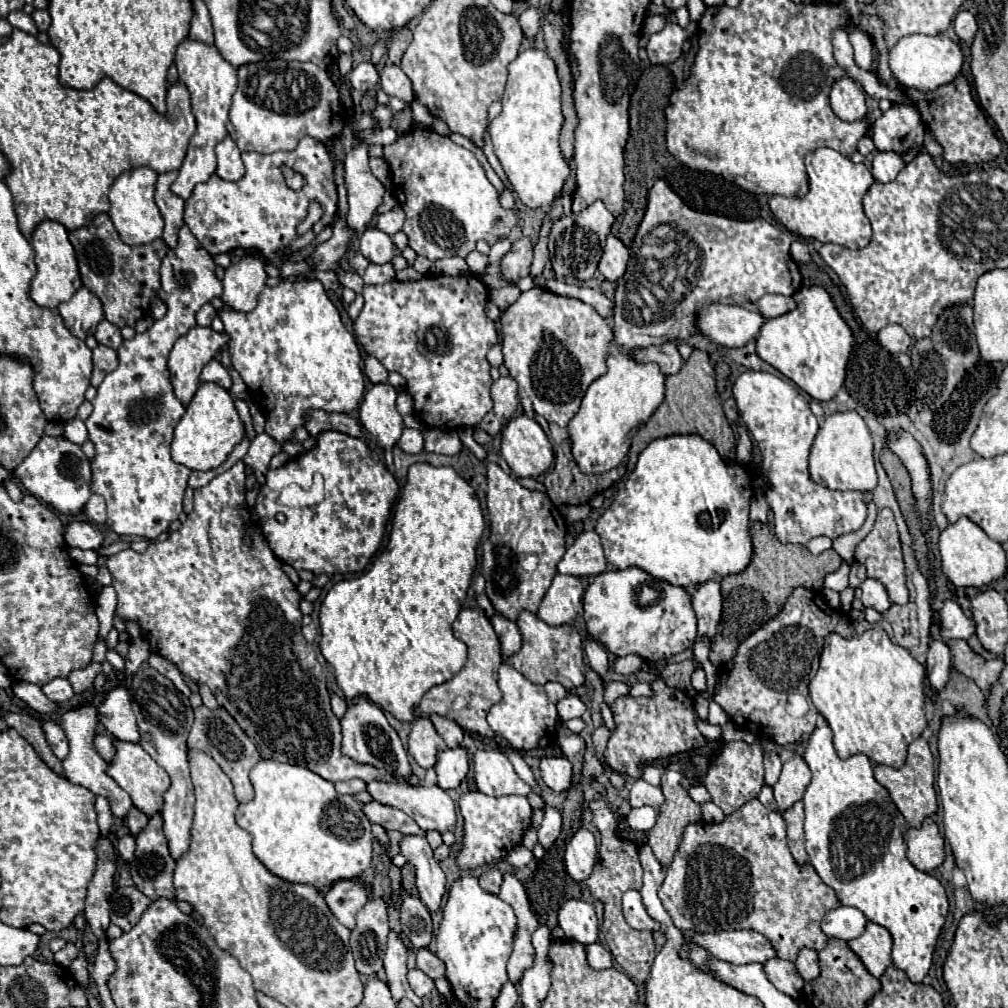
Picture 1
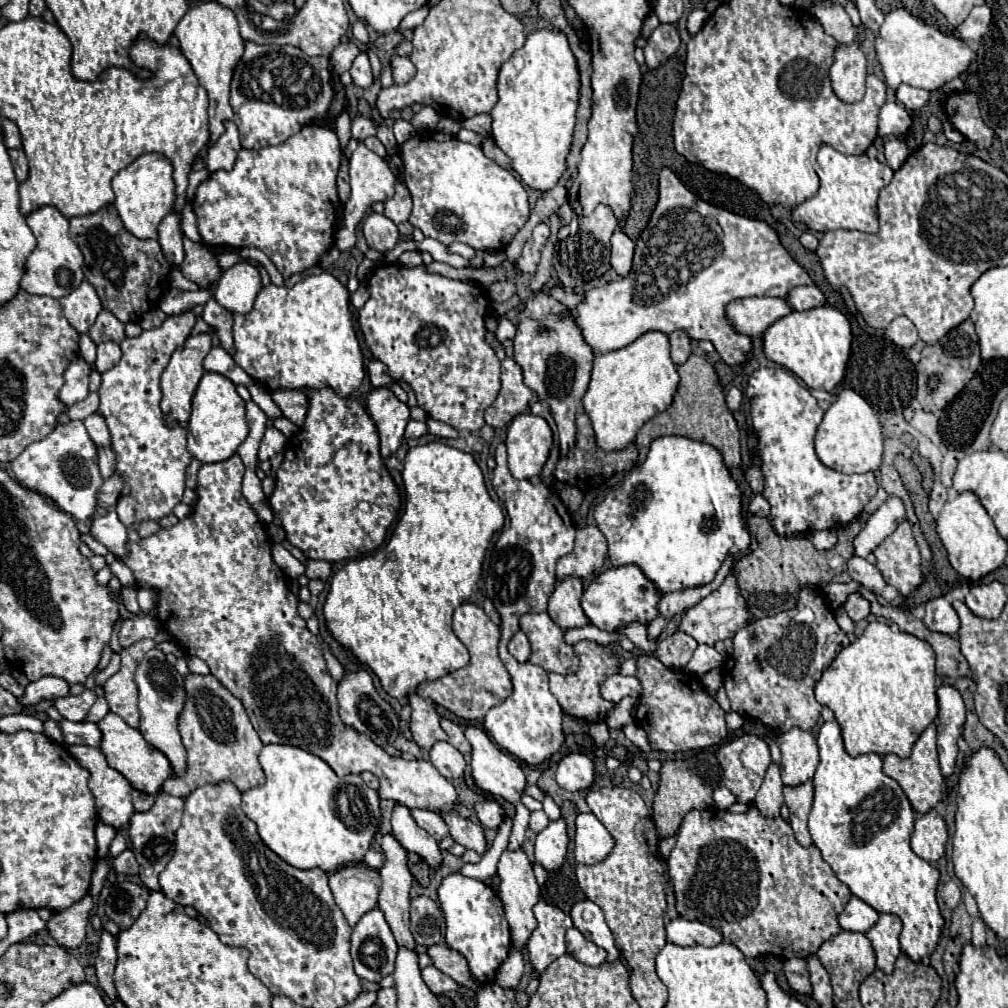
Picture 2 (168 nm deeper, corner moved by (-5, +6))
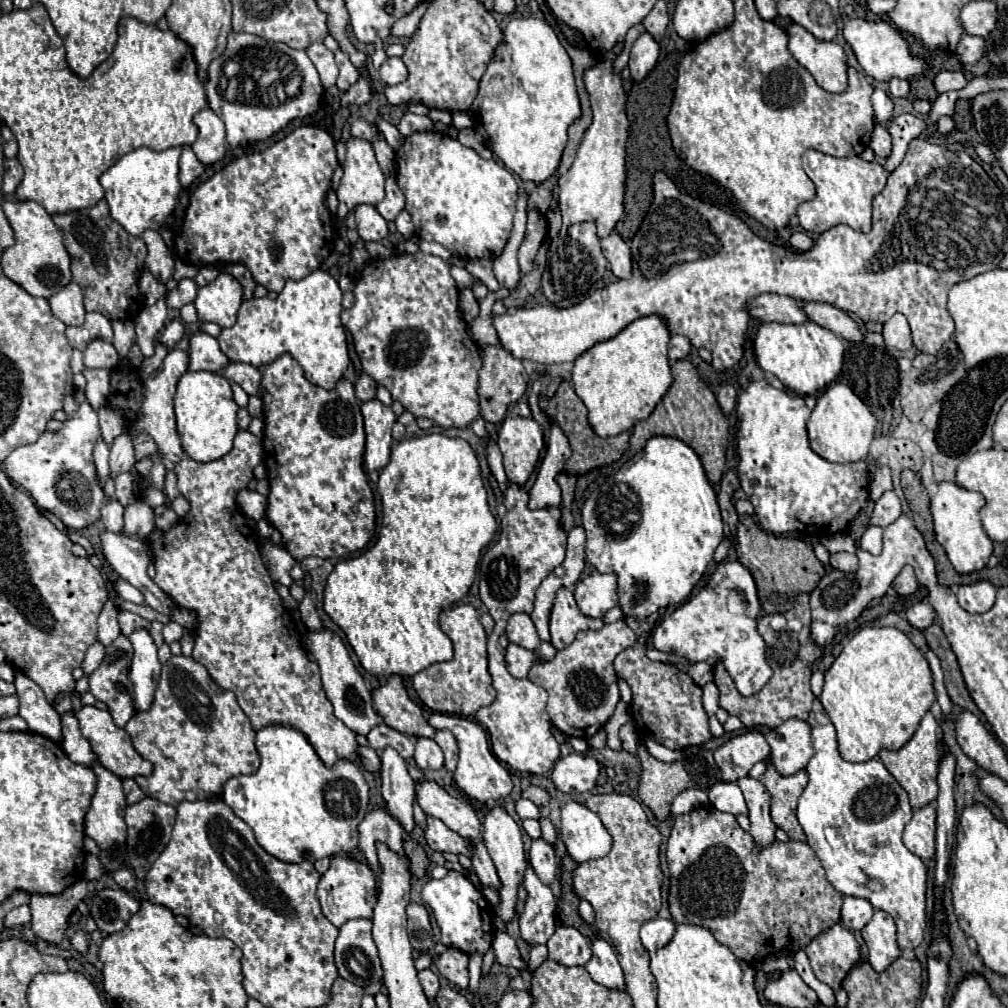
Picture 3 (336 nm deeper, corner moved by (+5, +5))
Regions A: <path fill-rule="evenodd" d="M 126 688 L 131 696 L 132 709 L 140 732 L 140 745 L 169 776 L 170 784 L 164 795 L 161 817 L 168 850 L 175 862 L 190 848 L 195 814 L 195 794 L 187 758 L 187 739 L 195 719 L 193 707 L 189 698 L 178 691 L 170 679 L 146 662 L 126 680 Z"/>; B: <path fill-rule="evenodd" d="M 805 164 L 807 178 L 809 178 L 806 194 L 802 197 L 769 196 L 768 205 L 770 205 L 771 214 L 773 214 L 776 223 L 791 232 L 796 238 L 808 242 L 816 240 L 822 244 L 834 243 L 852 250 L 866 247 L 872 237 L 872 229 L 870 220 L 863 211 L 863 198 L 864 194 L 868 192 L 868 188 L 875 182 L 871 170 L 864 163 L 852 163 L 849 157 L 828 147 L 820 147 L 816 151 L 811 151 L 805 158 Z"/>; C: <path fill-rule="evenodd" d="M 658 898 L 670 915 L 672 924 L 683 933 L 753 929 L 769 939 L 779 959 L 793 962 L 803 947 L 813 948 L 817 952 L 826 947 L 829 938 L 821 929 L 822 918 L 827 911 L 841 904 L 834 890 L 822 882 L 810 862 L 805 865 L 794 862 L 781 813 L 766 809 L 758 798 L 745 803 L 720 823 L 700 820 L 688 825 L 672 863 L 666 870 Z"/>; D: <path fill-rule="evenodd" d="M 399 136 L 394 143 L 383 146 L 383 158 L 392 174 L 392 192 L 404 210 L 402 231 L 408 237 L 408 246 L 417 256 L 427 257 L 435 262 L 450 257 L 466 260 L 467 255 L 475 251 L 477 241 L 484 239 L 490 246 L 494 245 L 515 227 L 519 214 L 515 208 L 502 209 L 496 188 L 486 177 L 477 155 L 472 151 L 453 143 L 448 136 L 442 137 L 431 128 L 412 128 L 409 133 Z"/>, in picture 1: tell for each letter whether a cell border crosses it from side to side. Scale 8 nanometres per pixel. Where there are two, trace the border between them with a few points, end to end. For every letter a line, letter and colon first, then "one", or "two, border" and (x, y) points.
A: one
B: one
C: one
D: one

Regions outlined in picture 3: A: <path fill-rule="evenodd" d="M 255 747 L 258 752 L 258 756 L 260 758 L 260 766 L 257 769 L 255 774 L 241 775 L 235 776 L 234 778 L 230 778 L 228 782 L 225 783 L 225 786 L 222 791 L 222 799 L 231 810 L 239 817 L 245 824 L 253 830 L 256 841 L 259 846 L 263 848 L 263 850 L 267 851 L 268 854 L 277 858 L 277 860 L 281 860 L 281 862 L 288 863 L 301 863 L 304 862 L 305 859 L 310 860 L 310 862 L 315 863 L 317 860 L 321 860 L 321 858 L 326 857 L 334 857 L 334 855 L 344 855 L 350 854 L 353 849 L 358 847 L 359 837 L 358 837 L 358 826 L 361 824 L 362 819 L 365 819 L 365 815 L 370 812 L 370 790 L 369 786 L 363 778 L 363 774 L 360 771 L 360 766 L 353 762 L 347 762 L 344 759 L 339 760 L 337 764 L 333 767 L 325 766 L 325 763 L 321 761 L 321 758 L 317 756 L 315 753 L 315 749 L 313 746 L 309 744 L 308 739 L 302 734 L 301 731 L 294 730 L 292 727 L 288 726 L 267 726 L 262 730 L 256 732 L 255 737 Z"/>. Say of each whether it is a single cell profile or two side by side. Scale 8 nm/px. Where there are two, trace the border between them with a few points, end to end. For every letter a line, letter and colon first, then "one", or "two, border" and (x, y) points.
A: one

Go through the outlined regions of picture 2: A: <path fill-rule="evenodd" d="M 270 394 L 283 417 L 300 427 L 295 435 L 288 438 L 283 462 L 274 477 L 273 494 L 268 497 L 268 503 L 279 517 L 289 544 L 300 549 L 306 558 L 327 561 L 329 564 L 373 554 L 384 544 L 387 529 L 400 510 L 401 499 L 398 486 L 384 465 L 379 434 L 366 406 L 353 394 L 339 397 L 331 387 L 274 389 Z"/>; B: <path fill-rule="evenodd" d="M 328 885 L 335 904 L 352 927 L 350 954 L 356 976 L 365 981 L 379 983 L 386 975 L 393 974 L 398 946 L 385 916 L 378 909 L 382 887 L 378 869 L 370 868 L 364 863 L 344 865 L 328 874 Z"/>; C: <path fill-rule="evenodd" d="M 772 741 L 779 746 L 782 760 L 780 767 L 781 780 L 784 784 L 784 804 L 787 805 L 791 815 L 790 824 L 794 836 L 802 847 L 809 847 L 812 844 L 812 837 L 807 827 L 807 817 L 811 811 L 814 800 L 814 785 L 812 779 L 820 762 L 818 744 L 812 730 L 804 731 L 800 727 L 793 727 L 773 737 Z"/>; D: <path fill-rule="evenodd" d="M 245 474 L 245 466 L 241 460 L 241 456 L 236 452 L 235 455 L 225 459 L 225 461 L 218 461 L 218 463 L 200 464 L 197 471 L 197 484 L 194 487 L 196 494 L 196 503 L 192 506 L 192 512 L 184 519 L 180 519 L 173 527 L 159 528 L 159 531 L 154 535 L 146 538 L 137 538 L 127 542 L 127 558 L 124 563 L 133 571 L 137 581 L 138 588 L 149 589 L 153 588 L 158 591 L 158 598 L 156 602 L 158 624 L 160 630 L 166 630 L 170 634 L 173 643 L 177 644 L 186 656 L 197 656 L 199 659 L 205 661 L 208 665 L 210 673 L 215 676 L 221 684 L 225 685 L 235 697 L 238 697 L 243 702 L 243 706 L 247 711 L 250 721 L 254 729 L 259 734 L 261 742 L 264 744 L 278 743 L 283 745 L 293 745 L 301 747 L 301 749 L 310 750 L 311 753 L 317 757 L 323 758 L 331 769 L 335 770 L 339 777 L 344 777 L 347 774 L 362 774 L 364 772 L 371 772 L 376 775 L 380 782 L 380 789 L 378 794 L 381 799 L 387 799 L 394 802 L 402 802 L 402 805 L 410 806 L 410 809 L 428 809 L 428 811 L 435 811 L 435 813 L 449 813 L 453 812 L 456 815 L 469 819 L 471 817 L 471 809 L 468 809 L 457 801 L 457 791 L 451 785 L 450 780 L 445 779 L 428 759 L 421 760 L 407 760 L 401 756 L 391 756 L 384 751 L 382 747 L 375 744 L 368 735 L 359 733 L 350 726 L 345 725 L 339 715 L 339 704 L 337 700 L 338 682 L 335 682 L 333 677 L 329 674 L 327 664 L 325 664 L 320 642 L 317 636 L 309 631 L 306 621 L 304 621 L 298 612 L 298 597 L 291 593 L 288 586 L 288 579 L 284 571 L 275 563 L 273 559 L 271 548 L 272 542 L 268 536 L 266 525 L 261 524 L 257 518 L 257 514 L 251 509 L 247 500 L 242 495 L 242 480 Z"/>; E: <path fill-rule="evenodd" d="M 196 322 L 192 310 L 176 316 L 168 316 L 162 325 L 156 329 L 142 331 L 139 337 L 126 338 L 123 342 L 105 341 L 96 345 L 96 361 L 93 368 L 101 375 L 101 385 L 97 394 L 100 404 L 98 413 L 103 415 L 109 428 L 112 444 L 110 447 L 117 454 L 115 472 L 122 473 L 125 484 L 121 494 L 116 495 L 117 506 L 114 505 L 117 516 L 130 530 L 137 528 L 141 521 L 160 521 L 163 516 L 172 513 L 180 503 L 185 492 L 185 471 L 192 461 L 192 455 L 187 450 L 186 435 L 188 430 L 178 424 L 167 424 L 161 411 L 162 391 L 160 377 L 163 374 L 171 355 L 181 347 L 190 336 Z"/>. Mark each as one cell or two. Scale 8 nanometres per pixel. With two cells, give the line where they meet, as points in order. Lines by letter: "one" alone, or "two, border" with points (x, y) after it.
A: two, border (302, 389), (306, 395), (307, 408), (300, 428)
B: two, border (377, 908), (369, 910), (353, 928)
C: two, border (811, 780), (809, 778), (793, 786), (784, 785)
D: one
E: two, border (120, 344), (121, 355), (119, 360), (101, 373)

